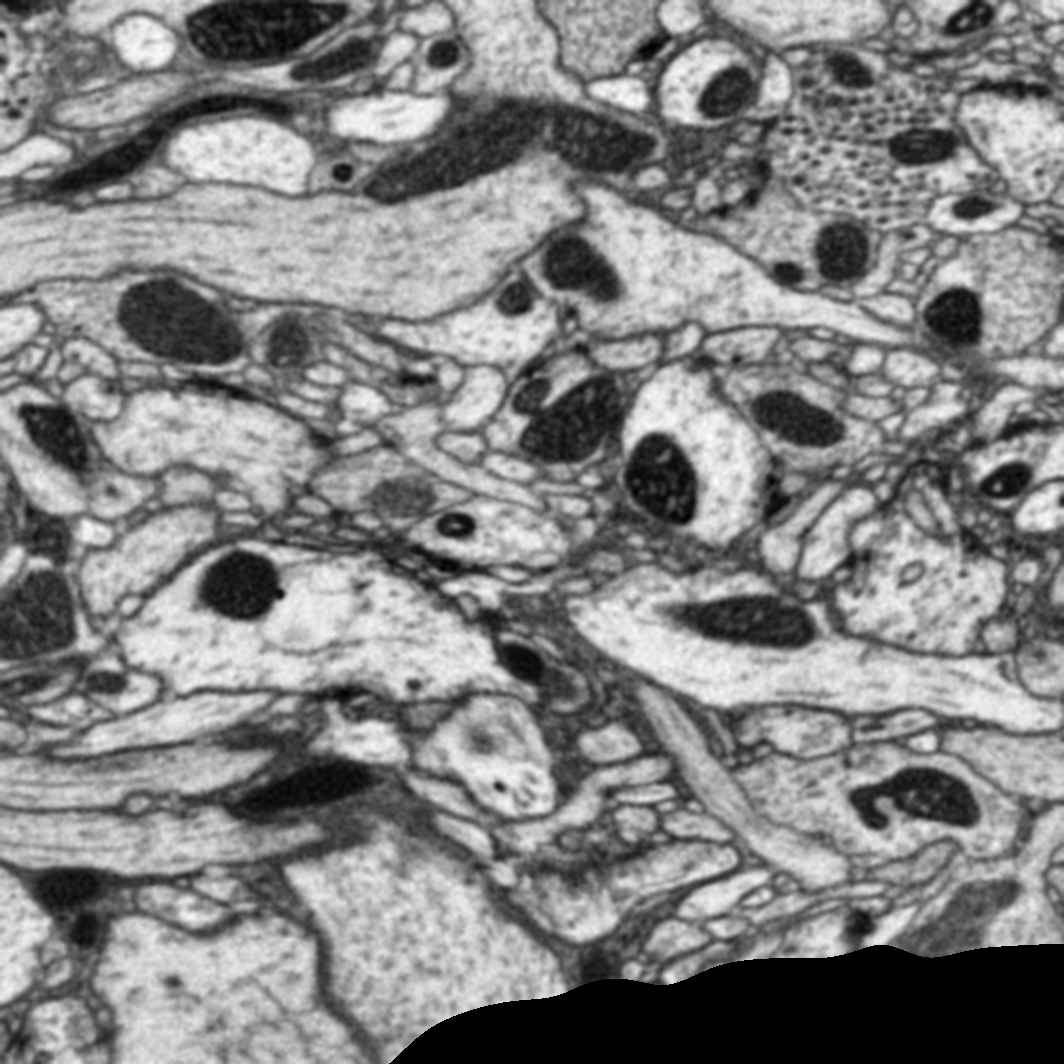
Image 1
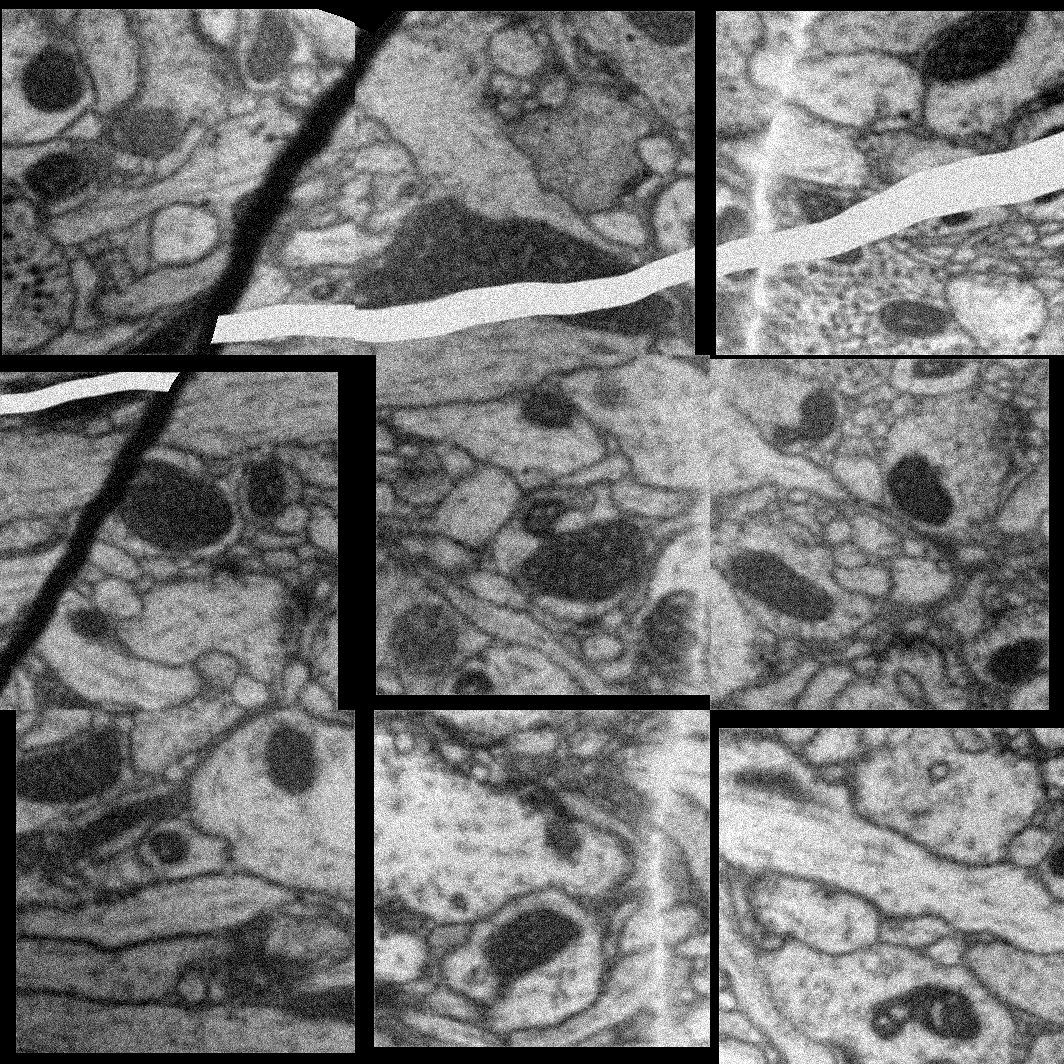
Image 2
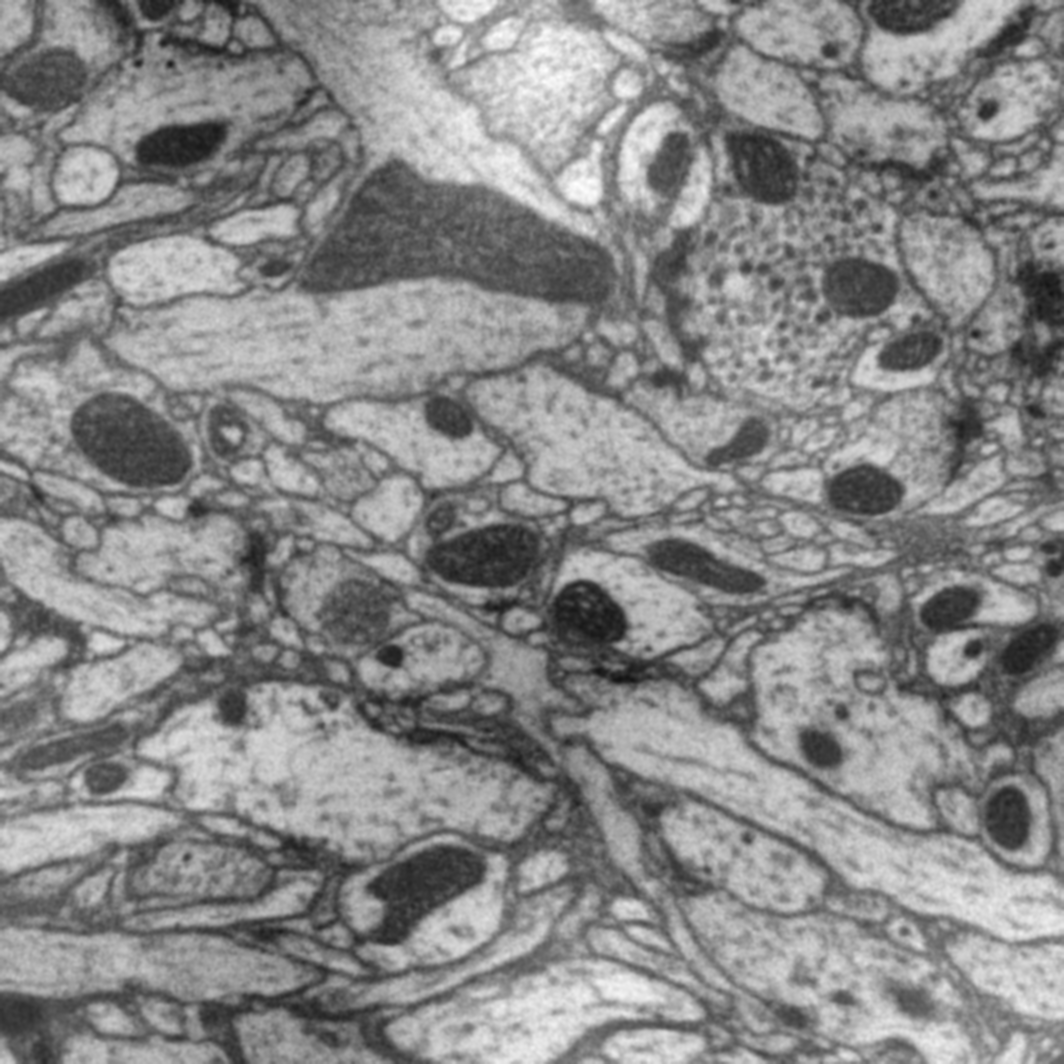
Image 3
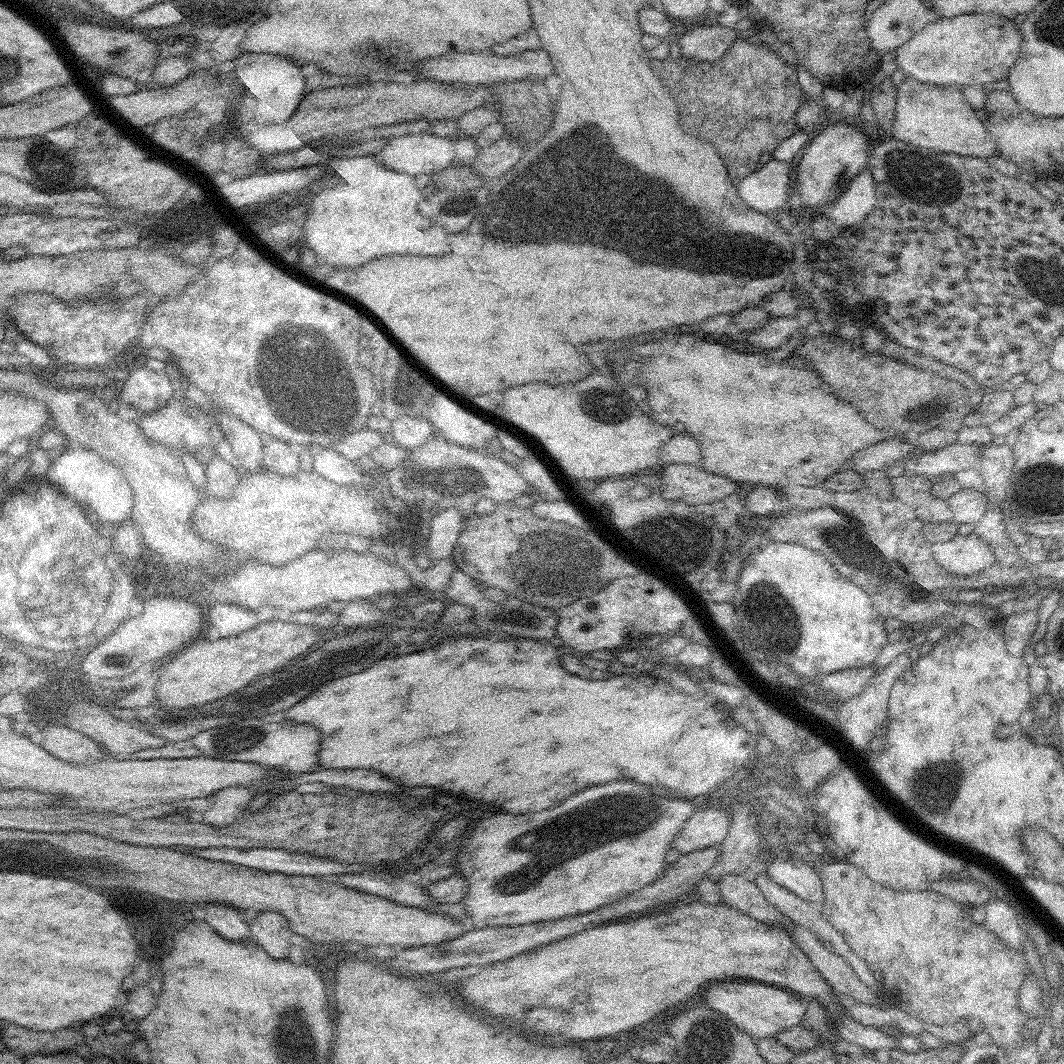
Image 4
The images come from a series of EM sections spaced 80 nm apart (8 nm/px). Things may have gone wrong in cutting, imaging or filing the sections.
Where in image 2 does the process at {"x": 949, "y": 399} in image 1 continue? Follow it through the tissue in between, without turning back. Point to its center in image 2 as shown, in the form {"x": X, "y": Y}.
{"x": 916, "y": 583}

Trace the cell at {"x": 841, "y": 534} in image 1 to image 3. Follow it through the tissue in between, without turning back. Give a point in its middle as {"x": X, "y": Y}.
{"x": 728, "y": 681}

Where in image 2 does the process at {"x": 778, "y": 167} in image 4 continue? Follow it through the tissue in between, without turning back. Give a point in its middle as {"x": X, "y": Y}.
{"x": 625, "y": 227}

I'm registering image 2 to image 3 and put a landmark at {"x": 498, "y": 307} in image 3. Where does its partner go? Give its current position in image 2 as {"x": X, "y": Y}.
{"x": 570, "y": 339}

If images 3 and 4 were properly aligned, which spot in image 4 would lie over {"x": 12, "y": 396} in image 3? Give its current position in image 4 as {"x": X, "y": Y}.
{"x": 205, "y": 307}

